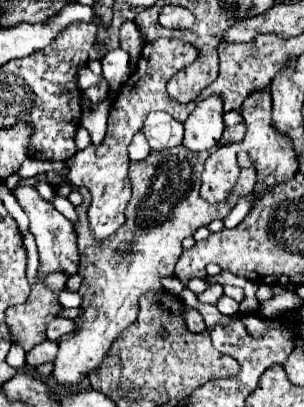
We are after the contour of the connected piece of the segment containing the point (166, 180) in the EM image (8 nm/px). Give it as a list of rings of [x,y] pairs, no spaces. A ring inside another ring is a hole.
[[[185,145],[173,147],[173,149],[163,149],[163,151],[151,151],[147,159],[143,161],[131,161],[129,165],[129,177],[131,177],[131,187],[133,195],[129,199],[129,205],[125,209],[125,225],[107,239],[107,243],[95,243],[91,239],[91,229],[87,227],[87,207],[91,203],[91,195],[87,187],[79,187],[79,193],[83,195],[83,203],[75,207],[77,213],[77,249],[79,249],[79,275],[83,277],[81,285],[81,295],[83,295],[83,309],[85,313],[77,319],[77,331],[63,335],[59,339],[59,355],[53,363],[53,377],[61,385],[79,385],[89,377],[91,371],[97,371],[107,357],[113,341],[117,339],[119,331],[127,329],[139,313],[139,297],[145,293],[153,293],[155,289],[163,289],[161,279],[173,275],[173,267],[181,255],[181,241],[189,235],[193,235],[201,225],[209,225],[215,219],[223,219],[229,215],[229,211],[235,207],[235,203],[251,193],[255,185],[255,167],[247,155],[241,153],[241,179],[233,187],[233,195],[227,197],[227,201],[211,205],[205,199],[199,197],[199,185],[201,185],[201,173],[203,173],[203,163],[209,157],[211,151],[201,151],[193,153]]]

